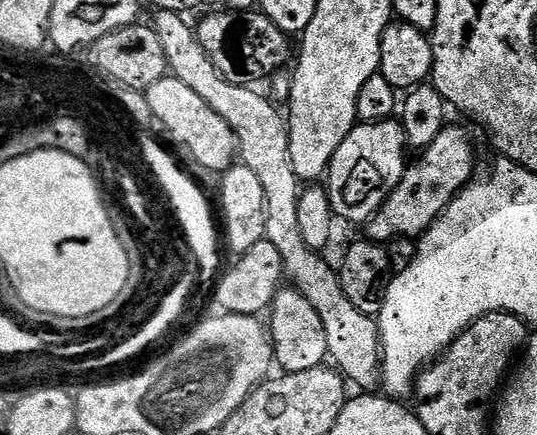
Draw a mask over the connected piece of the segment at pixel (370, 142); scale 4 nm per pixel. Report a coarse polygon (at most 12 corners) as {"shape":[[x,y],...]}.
{"shape":[[396,118],[358,122],[329,163],[334,216],[368,224],[407,166]]}

